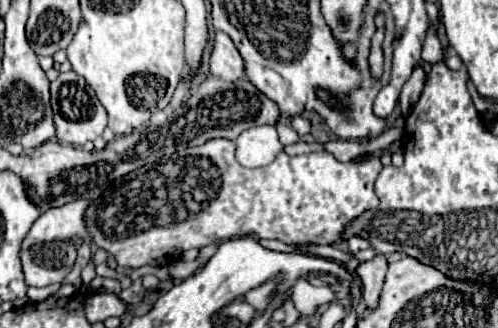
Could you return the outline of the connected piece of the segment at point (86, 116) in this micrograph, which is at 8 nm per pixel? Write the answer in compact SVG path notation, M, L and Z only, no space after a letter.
M64 72L50 84L52 94L52 110L54 110L54 122L56 122L56 138L74 146L84 146L86 142L94 142L98 136L102 136L106 128L106 110L96 98L94 90L86 84L82 76L76 72Z

